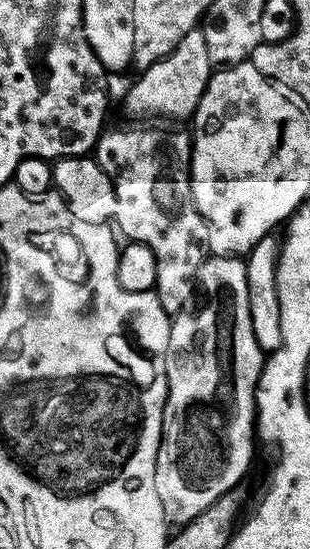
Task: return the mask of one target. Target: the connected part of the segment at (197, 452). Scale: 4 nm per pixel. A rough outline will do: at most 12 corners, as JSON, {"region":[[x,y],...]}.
{"region":[[245,263],[172,320],[155,489],[180,529],[249,471],[263,352]]}

